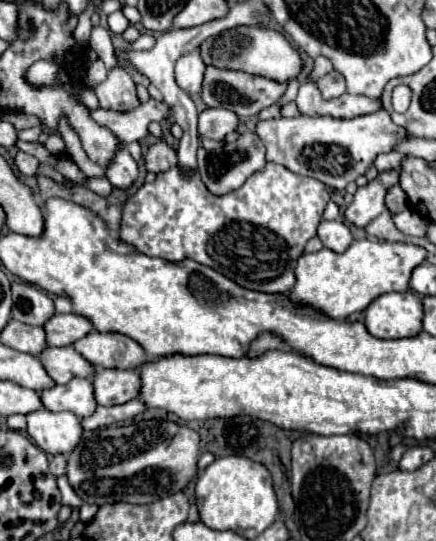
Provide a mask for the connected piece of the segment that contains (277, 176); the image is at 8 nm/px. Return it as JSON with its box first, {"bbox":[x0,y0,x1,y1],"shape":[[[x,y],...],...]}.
{"bbox":[120,162,330,294],"shape":[[[268,162],[264,170],[252,174],[242,188],[214,198],[206,188],[202,188],[200,176],[194,174],[186,178],[178,166],[168,172],[160,172],[156,182],[144,184],[122,208],[122,228],[120,238],[136,246],[142,254],[164,258],[168,262],[182,262],[184,258],[196,260],[198,264],[210,266],[226,278],[238,282],[238,286],[248,290],[258,290],[266,294],[288,292],[296,278],[296,260],[302,256],[304,246],[316,236],[316,228],[322,222],[322,212],[330,200],[326,186],[314,178],[306,178]]]}

